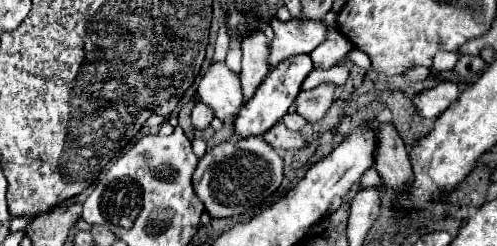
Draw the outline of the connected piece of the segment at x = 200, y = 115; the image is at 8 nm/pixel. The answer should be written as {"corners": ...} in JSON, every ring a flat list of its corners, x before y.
{"corners":[[197,103,193,107,193,111,191,111,191,121,193,121,193,125,195,125,197,131,203,131,205,127,209,127,209,123,211,123,213,117,215,117,213,109,207,107,205,103]]}

